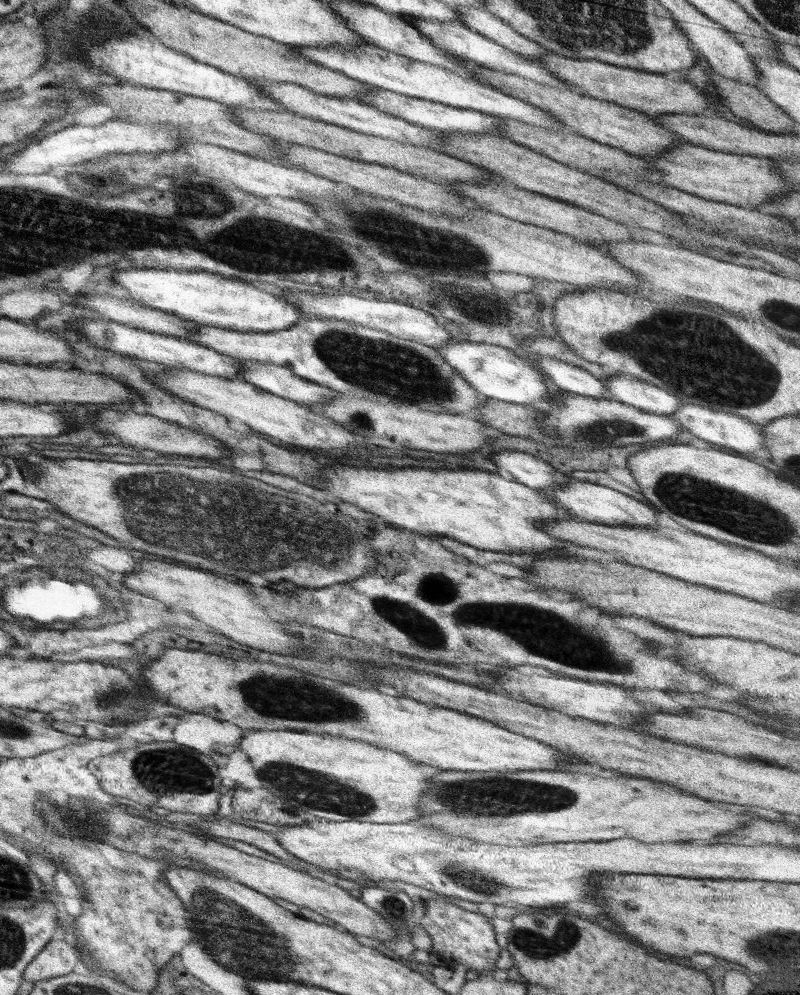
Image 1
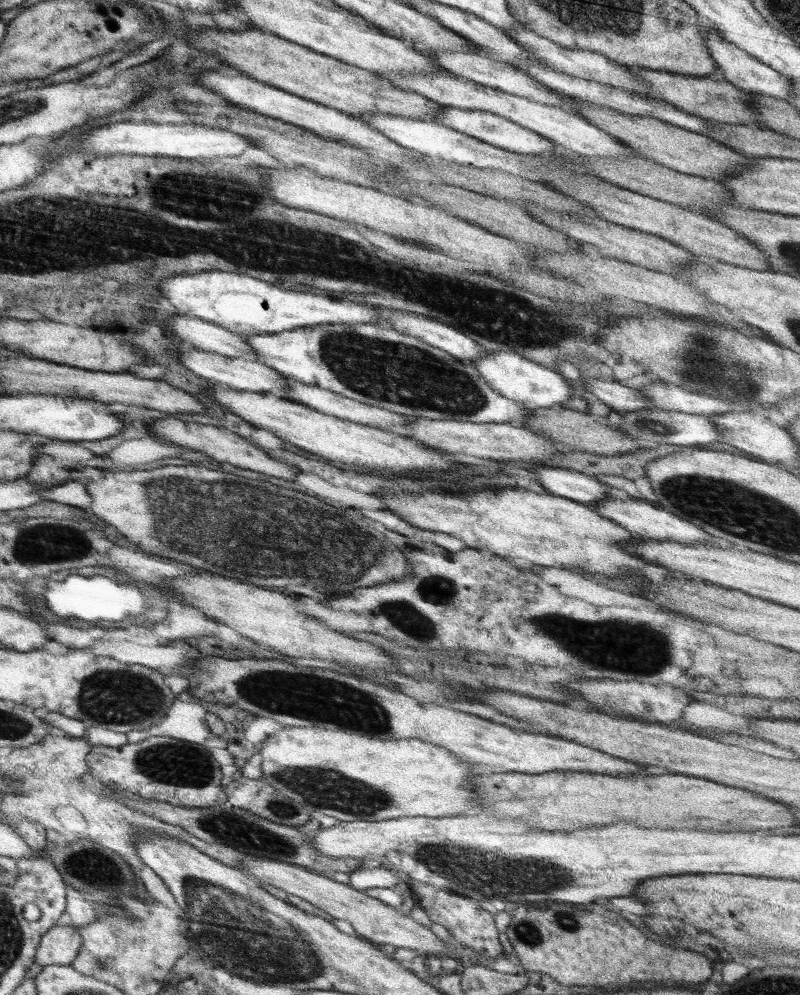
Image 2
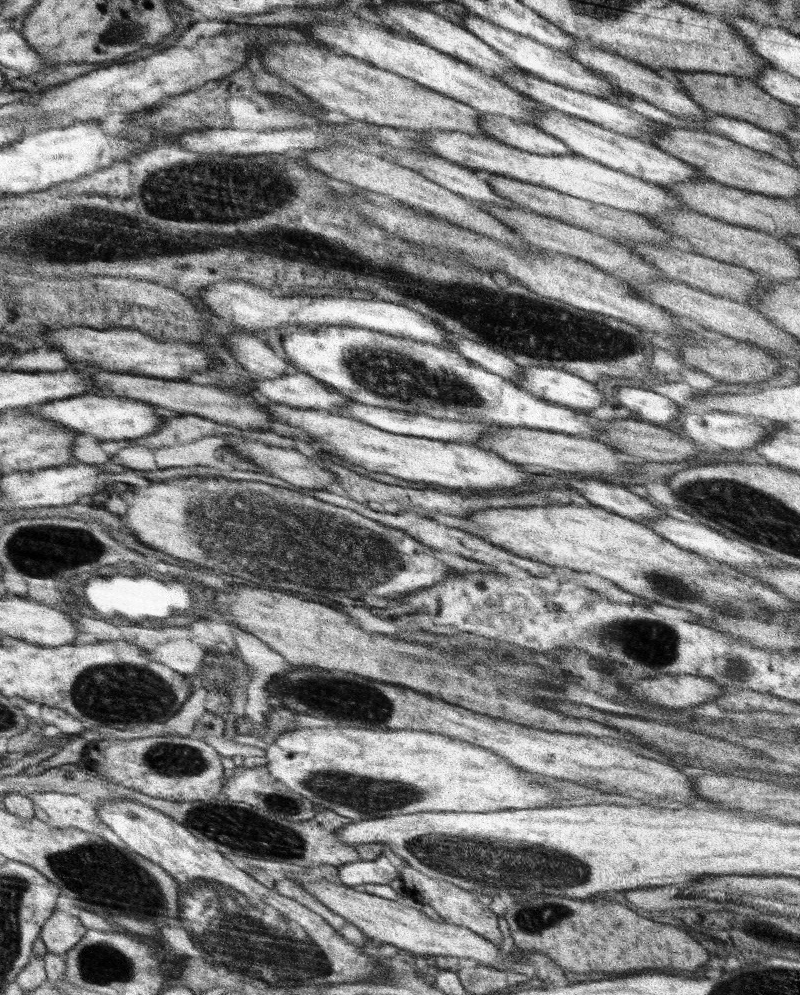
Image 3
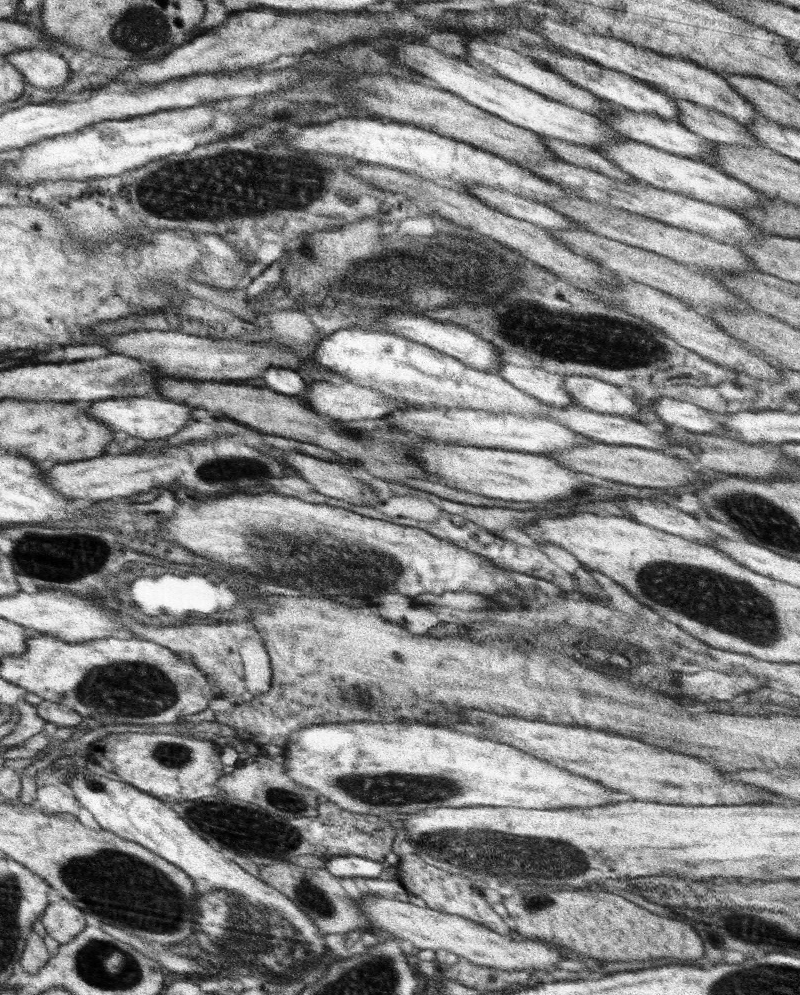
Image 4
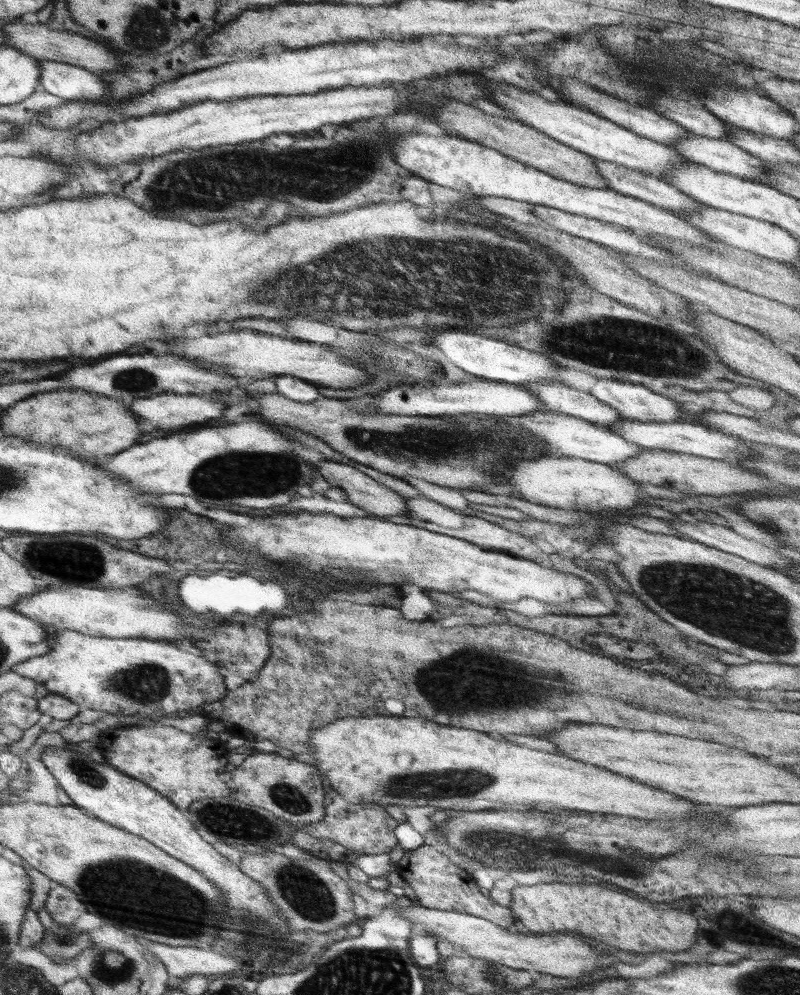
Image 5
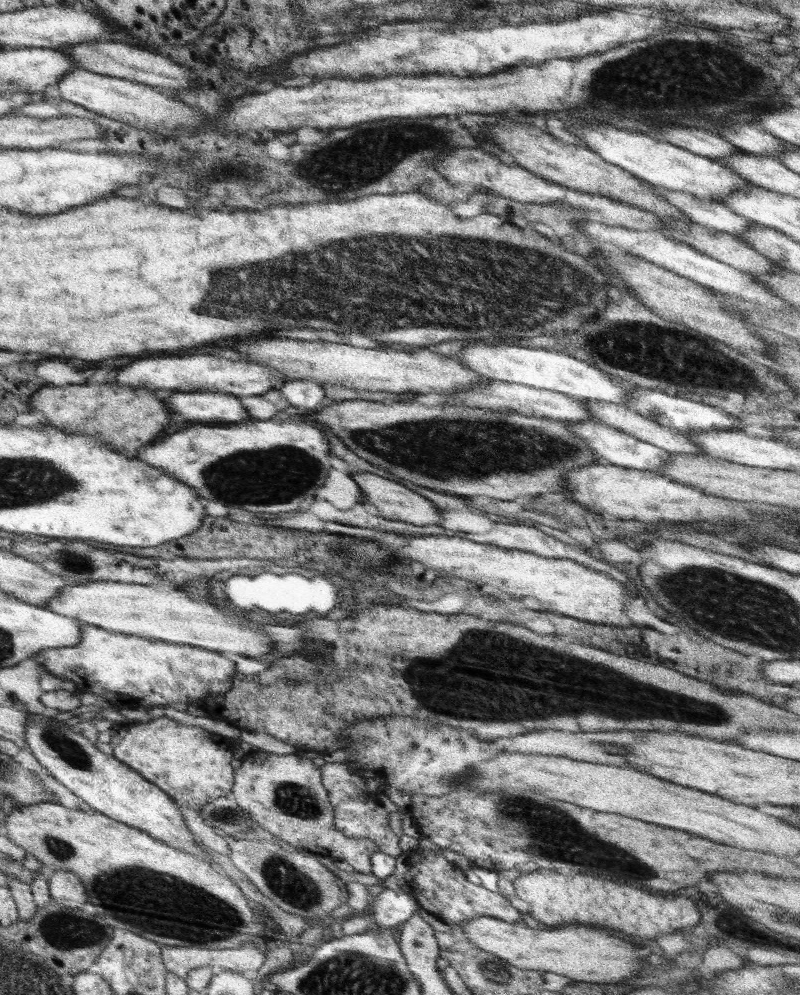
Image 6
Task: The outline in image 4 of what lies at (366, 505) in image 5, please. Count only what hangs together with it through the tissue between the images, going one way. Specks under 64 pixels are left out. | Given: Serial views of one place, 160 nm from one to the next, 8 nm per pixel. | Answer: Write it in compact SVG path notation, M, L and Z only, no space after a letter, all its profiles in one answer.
M303 453L285 454L282 458L286 458L284 463L291 469L295 468L299 476L320 494L366 507L382 503L367 484L353 478L353 474L339 464Z

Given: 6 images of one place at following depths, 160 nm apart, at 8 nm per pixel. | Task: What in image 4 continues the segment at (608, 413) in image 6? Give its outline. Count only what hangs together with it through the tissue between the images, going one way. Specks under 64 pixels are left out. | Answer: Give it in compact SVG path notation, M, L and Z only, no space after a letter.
M502 361L496 373L543 403L555 407L577 405L563 387L563 376L556 378L551 372L546 372L546 369L516 366L512 362Z

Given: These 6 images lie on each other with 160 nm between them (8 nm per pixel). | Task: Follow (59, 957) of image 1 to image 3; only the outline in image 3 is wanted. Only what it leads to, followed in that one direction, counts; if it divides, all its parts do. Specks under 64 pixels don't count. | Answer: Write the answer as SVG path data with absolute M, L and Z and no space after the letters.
M58 910L45 923L41 937L47 952L64 957L66 952L78 944L86 931L87 928L78 917Z

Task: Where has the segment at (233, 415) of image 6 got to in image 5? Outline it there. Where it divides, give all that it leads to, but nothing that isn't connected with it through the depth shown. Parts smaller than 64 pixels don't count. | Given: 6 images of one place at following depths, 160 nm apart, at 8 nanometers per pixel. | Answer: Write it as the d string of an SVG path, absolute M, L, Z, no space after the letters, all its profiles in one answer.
M168 393L150 398L132 401L129 409L139 416L141 424L148 424L162 430L178 430L196 422L222 416L225 408L208 394L191 395L186 393Z

